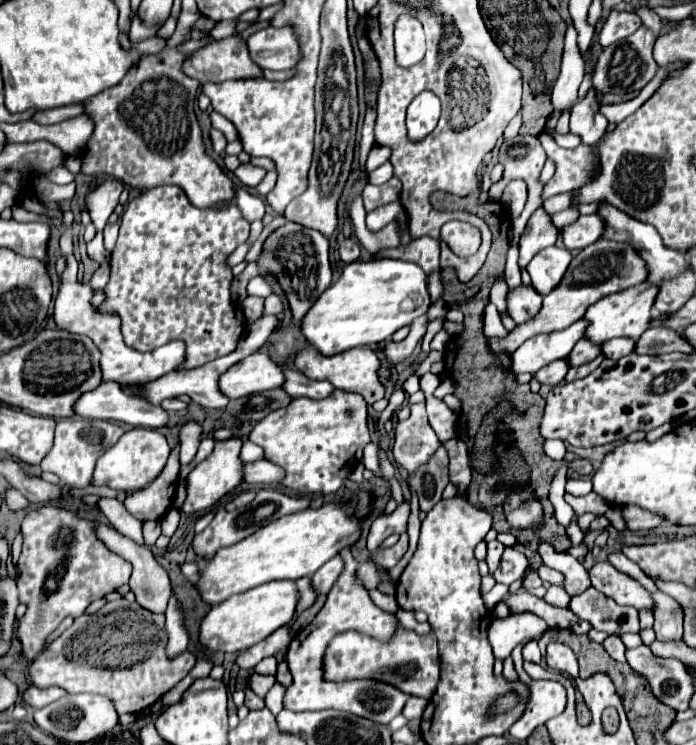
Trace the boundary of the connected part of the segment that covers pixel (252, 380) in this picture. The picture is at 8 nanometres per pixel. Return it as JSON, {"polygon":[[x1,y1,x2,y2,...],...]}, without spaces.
{"polygon":[[262,351,252,353,252,355,244,357,242,361,234,363,218,379,218,387,230,399,276,389,282,383,284,383,282,369]]}

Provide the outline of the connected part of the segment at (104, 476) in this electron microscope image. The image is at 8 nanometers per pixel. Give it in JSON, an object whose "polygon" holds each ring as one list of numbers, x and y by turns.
{"polygon":[[146,427,130,429,120,437,120,441,114,447,110,447,98,459,98,465,96,465,96,471,94,471,94,485,96,487,110,487,114,491,142,489,158,477,158,473,166,465,168,453,170,453,170,445,160,431,146,429]]}

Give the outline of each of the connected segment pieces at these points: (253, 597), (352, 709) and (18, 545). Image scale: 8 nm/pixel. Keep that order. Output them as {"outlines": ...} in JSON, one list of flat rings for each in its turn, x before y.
{"outlines":[[[270,581,266,585,254,587,246,593,238,593,224,603,214,605,204,621,200,623,198,639,212,653,236,653,244,651,262,639,266,639,272,631,292,619,296,605,296,583,292,581]],[[348,547,340,549,338,555,342,557,346,569,342,569,338,581,334,583,332,591,326,597,326,603,322,605,322,609,318,611,314,621,308,627,304,627,302,631,298,631,288,647,286,661,290,667,290,673,294,677,294,683,284,693,284,709,290,709,290,711,340,709,340,711,354,713,358,717,366,717,376,723,388,725,398,713,402,713,402,707,410,699,408,693,400,693,400,689,394,689,394,685,386,685,382,681,362,679,362,681,332,683,332,681,324,679,322,657,326,653,326,645,330,645,330,641,338,633,346,633,346,631,354,629,358,633,378,637,378,641,390,641,390,637,394,635,394,629,398,629,398,617,392,611,384,611,378,605,374,605,368,589,356,577,358,563,354,561,350,549]],[[19,533,14,539,11,546,11,555,12,555,13,564,16,570,16,577,15,577,16,581,18,580,18,577,20,576,20,570,18,569,17,562,22,551,22,543,23,543,23,536,21,533]]]}

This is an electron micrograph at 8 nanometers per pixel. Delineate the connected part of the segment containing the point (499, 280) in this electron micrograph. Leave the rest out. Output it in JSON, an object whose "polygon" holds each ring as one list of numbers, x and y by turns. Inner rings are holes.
{"polygon":[[504,275,496,277,494,285,492,285,492,291,490,291,490,302,493,303,499,314,507,314,506,294,508,291,508,283,504,279]]}

